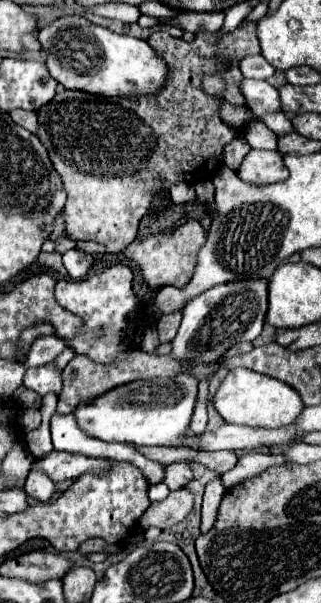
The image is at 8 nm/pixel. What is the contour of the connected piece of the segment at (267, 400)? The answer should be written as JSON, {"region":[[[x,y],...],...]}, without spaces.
{"region":[[[236,367],[226,373],[226,377],[222,379],[212,397],[212,403],[216,411],[224,417],[224,421],[252,425],[252,427],[266,427],[266,429],[292,423],[304,409],[300,395],[292,387],[246,367]]]}

